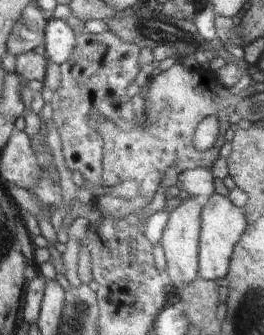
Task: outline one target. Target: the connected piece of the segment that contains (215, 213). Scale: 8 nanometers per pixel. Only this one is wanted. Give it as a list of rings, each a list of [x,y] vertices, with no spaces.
[[[212,193],[208,198],[203,199],[202,207],[198,278],[202,277],[206,281],[224,281],[224,277],[228,277],[230,271],[235,245],[239,243],[242,233],[247,229],[247,219],[244,219],[243,208],[236,205],[236,201],[232,201],[232,197],[229,196]]]

